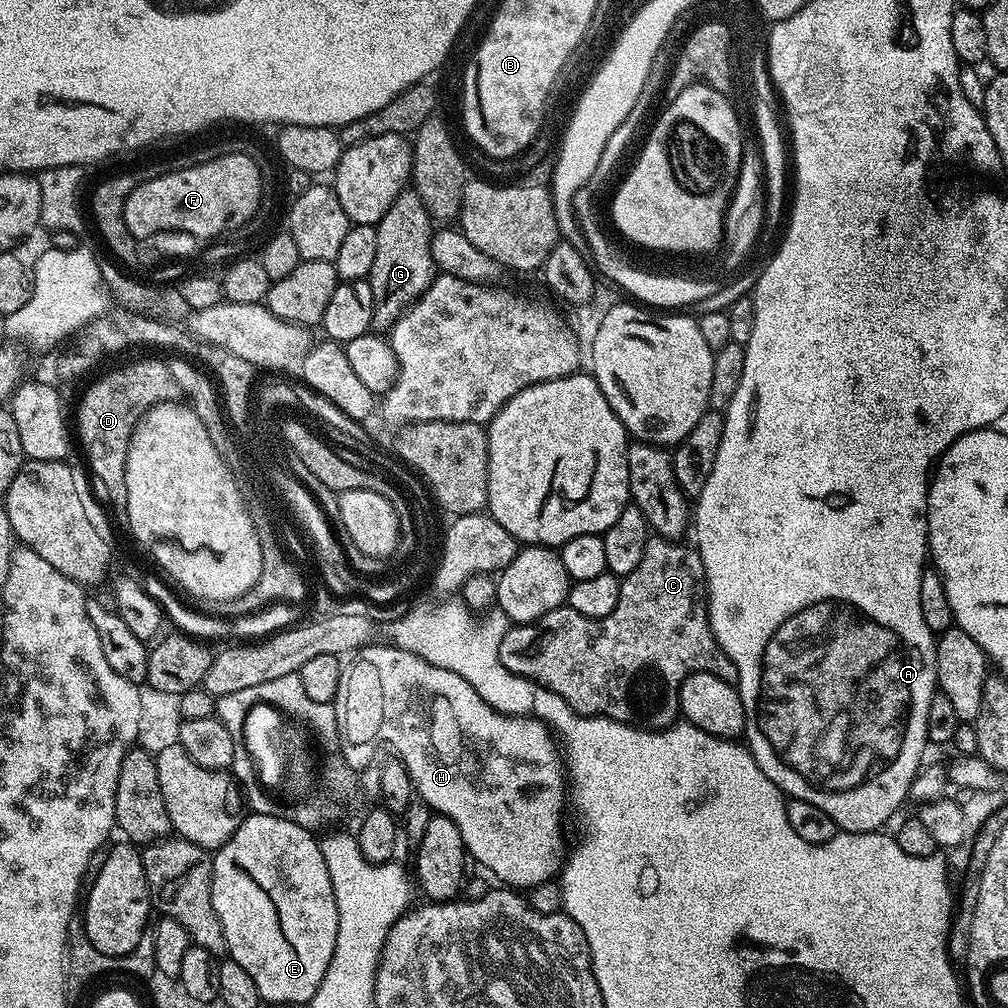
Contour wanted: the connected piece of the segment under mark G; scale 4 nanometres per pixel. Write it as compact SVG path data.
M405 190L394 198L394 206L375 225L377 249L373 265L366 277L374 294L374 318L372 328L384 334L419 300L438 275L432 257L434 219L422 198L414 190Z

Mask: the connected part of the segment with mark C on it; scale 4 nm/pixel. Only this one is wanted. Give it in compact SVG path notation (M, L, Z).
M652 534L649 535L646 542L646 554L642 558L642 562L638 562L638 570L634 570L629 576L621 579L618 606L614 606L614 610L610 610L610 614L606 614L606 618L601 620L586 618L582 614L578 614L578 610L567 606L550 610L550 614L538 618L532 624L518 624L509 627L502 638L500 661L506 670L510 670L519 676L525 676L528 680L534 681L535 684L541 684L542 687L548 688L554 694L561 696L575 712L581 712L584 716L608 716L610 719L623 724L636 724L639 721L645 728L664 728L677 719L680 687L684 679L692 672L709 672L731 684L736 684L738 681L738 670L734 666L734 662L723 652L720 643L717 642L712 633L710 618L708 617L707 598L708 579L706 578L706 570L700 553L696 551L695 547L688 545L687 548L684 542L665 540L662 536Z

